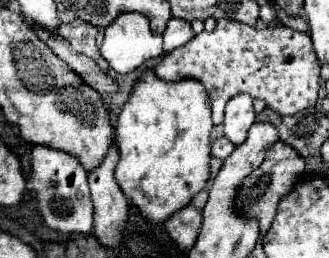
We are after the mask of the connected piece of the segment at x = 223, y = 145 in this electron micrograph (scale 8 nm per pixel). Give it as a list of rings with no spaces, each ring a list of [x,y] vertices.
[[[218,138],[214,144],[212,144],[212,154],[216,156],[216,158],[220,158],[220,160],[226,160],[232,152],[234,152],[234,144],[230,142],[230,140],[226,140],[226,138]]]

